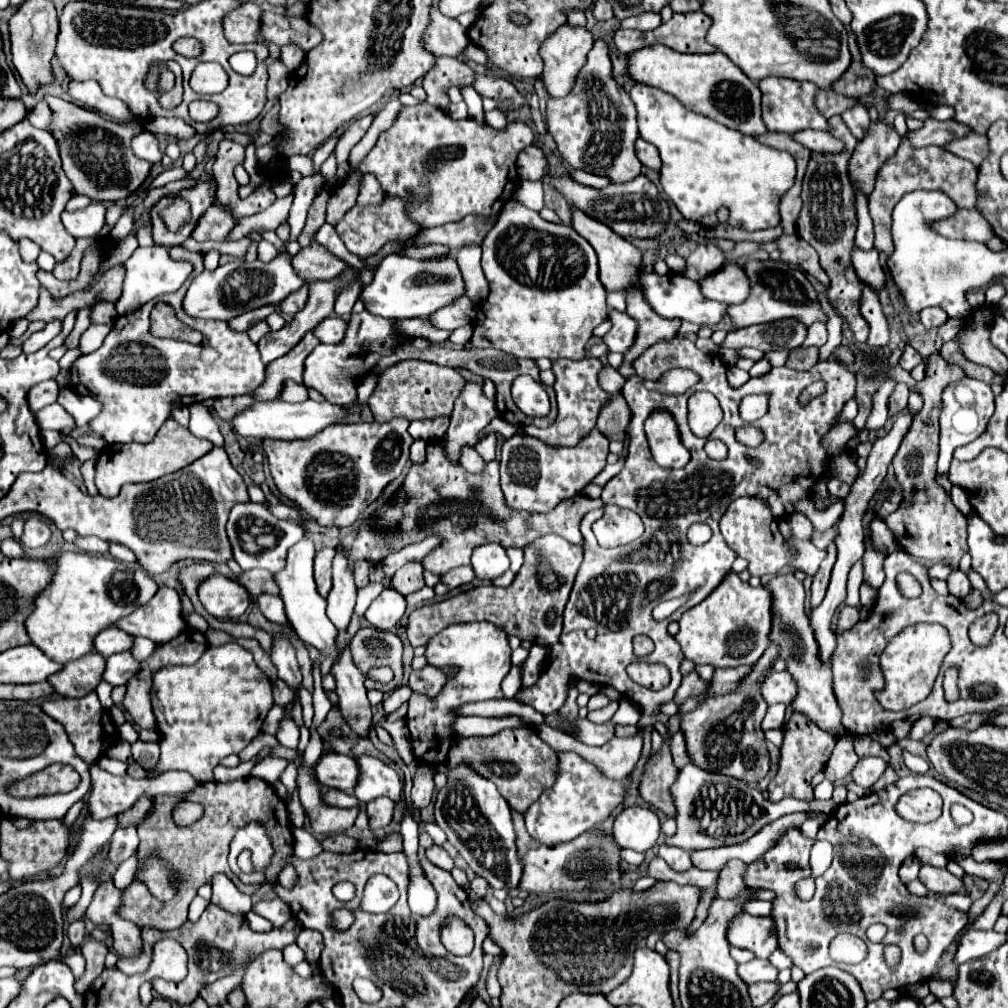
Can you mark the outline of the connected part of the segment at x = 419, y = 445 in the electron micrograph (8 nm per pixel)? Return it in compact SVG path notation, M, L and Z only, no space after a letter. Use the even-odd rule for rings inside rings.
M415 440L411 446L411 462L413 464L423 464L425 462L425 440Z

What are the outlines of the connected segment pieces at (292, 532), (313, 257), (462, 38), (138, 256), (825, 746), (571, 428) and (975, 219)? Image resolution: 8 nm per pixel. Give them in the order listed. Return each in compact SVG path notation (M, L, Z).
M245 502L245 504L235 504L231 508L229 522L227 522L227 534L231 540L231 548L233 548L233 558L239 562L243 570L265 568L271 574L277 574L285 566L287 550L303 538L305 530L297 526L295 522L273 516L265 504Z
M311 242L307 248L301 248L299 254L293 256L293 268L299 278L307 282L317 282L317 280L331 280L339 272L343 272L343 266L347 262L333 252L329 252L325 246L319 242Z
M431 6L431 26L423 32L423 48L437 56L457 56L467 42L465 28L455 18L443 16L437 6Z
M163 246L138 247L124 264L127 276L123 284L123 294L115 304L117 314L131 314L131 310L137 310L149 300L178 290L193 270L192 265L186 261L173 262L169 250Z
M795 712L791 720L787 722L785 742L781 746L781 764L777 768L777 774L769 782L769 800L779 802L783 798L797 798L797 800L813 800L813 788L811 778L825 768L827 758L831 758L831 750L835 746L835 736L815 726L807 716Z
M559 358L553 362L553 374L555 374L555 394L557 394L557 406L559 406L559 414L557 420L541 430L533 424L523 426L525 434L535 436L547 444L553 446L575 446L597 422L597 414L599 408L603 406L605 400L609 400L609 394L603 392L597 384L597 372L603 368L599 358L583 358L583 360L567 360L567 358Z
M957 208L957 214L945 218L943 222L933 222L931 228L937 234L943 234L945 238L965 238L977 242L987 242L989 238L993 238L991 226L975 208L971 210Z

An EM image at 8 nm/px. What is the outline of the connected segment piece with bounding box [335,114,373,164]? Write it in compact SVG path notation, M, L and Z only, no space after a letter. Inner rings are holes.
M369 114L369 116L363 116L363 118L355 120L353 124L349 124L349 126L343 130L343 134L339 136L339 142L337 142L337 146L335 146L337 164L349 160L351 148L365 136L365 132L367 132L367 128L371 126L371 122L373 122L373 116Z

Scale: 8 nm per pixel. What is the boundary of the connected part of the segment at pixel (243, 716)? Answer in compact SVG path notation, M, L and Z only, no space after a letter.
M235 642L219 648L209 646L201 660L193 666L167 666L153 674L151 703L156 717L157 729L161 733L161 758L151 774L163 774L167 770L189 772L199 782L213 780L213 768L229 754L239 754L257 734L273 706L271 680L255 664L253 654Z

